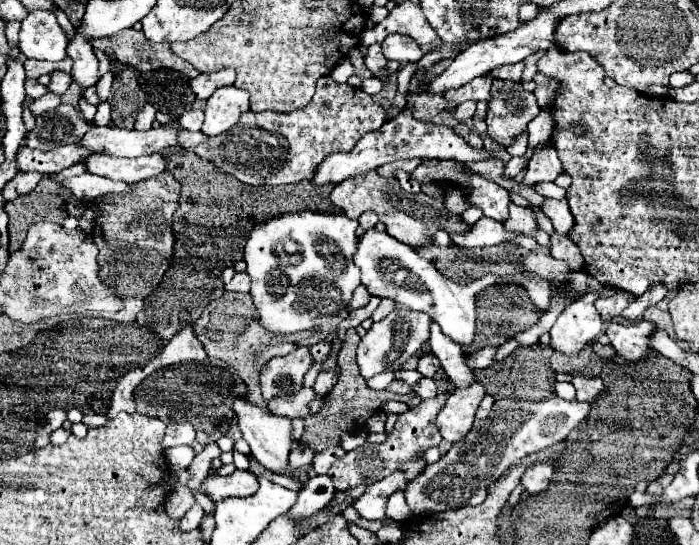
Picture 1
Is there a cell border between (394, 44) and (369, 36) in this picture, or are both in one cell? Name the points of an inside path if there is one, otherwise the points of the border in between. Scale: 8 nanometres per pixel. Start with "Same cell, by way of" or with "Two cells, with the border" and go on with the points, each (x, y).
Two cells, with the border (380, 44), (387, 35), (398, 33), (399, 35), (412, 37), (418, 45), (425, 48)

